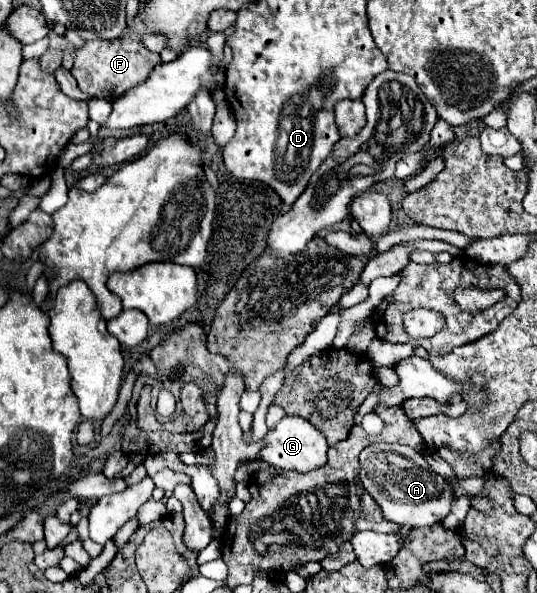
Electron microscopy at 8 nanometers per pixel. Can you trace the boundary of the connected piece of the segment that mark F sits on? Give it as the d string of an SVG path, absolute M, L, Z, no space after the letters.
M90 41L84 45L84 49L80 49L80 53L76 53L74 67L70 73L76 77L82 93L86 93L92 99L112 101L122 97L134 85L144 83L156 65L160 65L160 55L148 51L138 41Z

